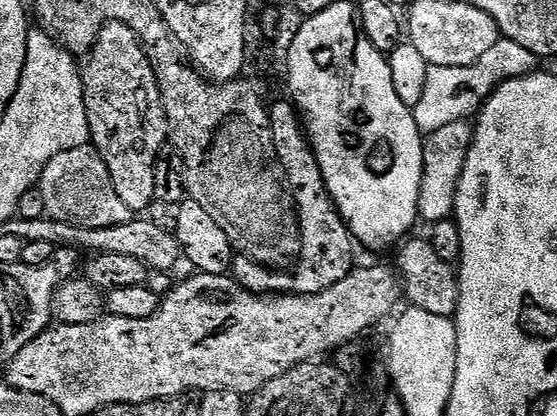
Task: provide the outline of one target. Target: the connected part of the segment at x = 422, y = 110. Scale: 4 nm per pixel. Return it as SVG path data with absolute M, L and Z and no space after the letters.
M500 38L496 46L492 46L472 66L436 66L429 65L424 78L424 90L420 94L420 102L412 106L416 126L424 134L449 126L451 122L469 121L477 117L488 99L504 82L512 78L529 76L539 67L540 57L532 54L532 50L524 50L524 46L516 42Z

